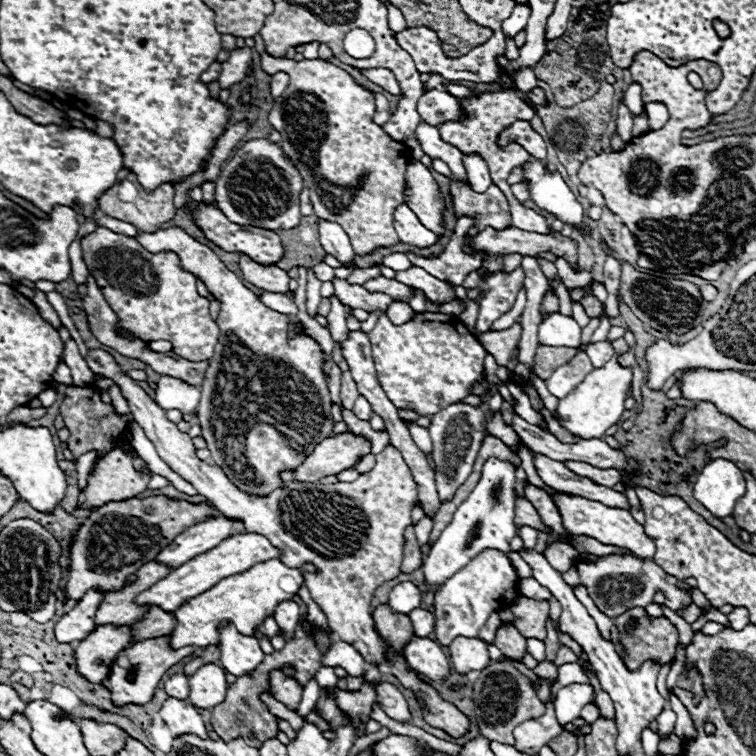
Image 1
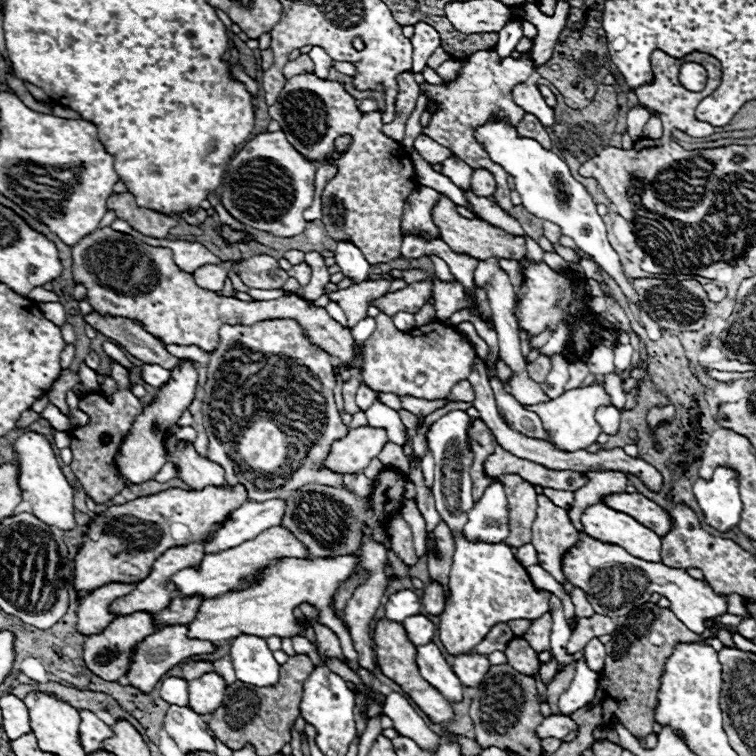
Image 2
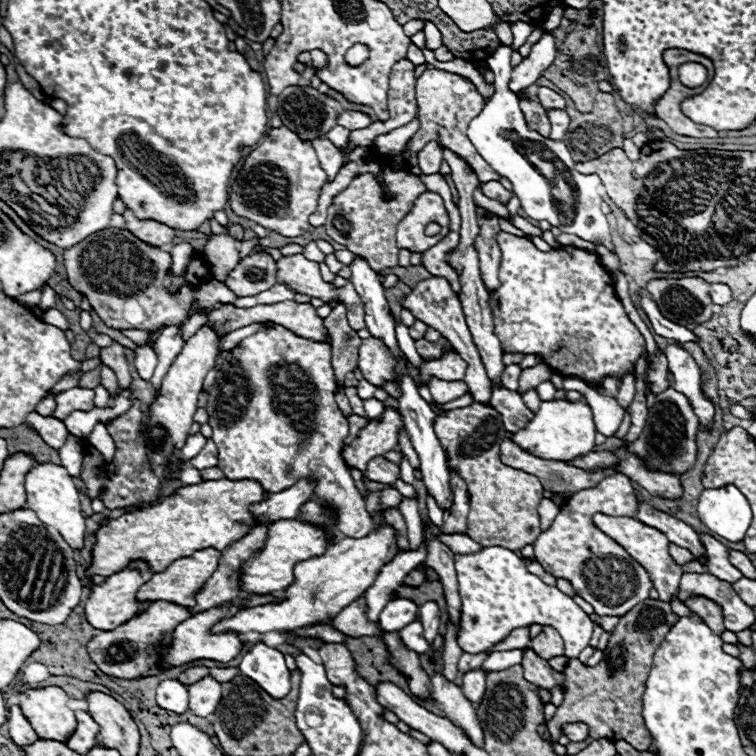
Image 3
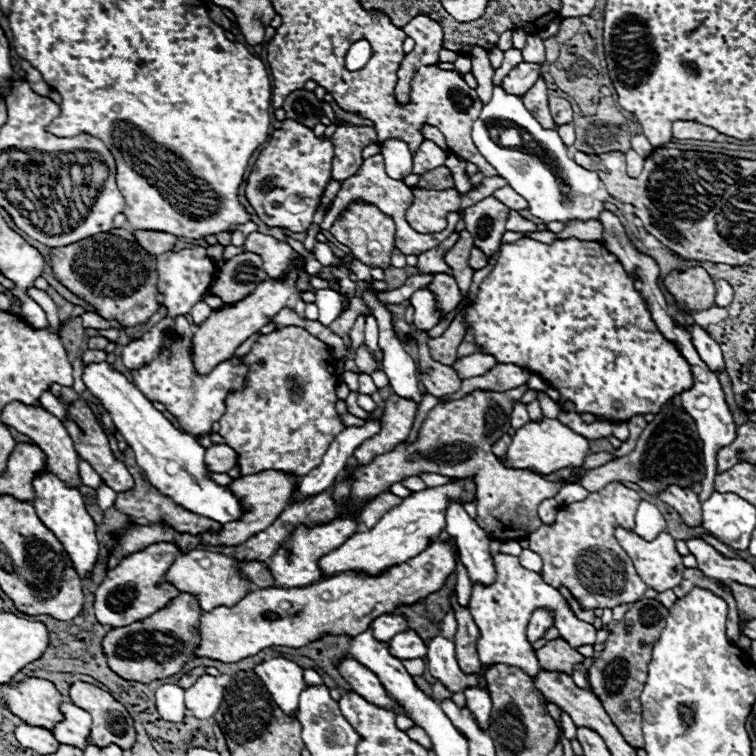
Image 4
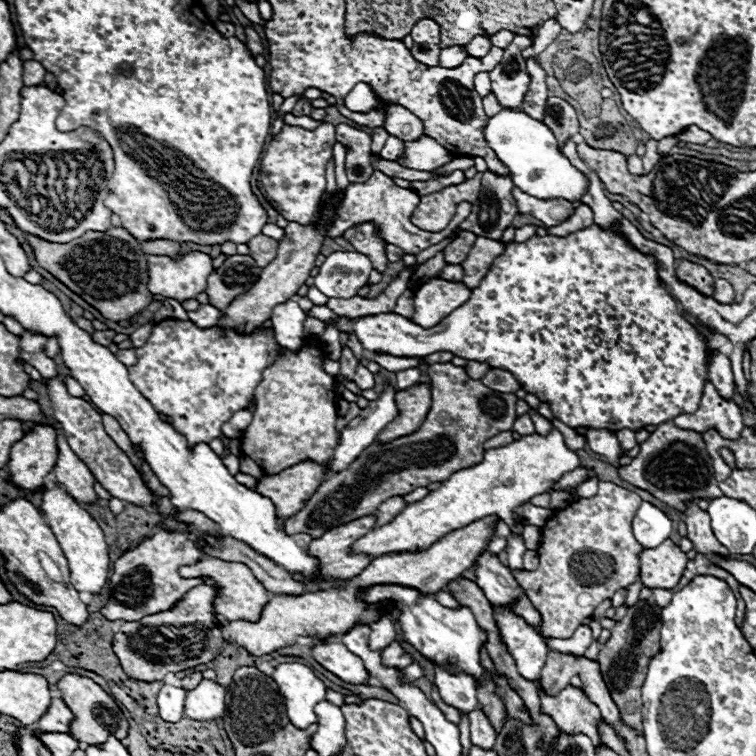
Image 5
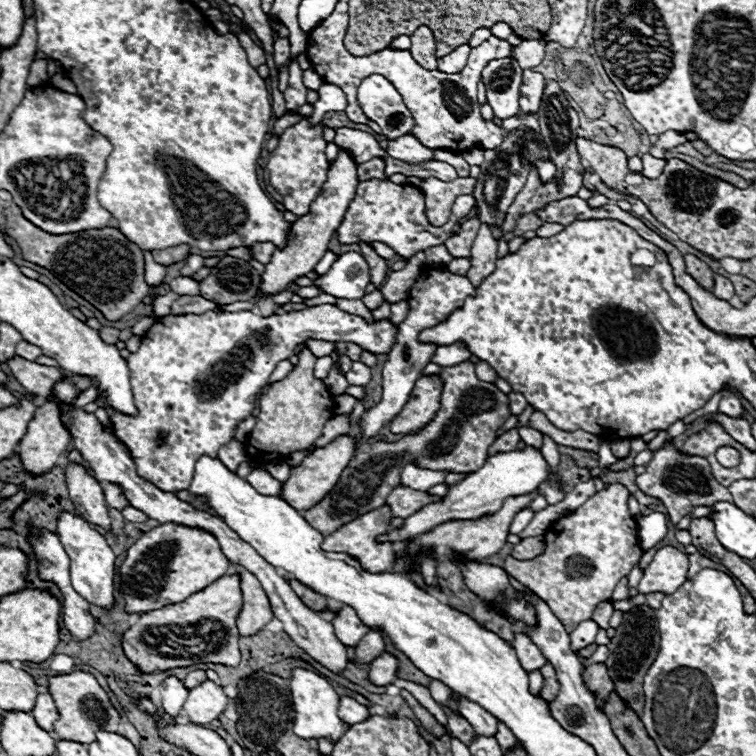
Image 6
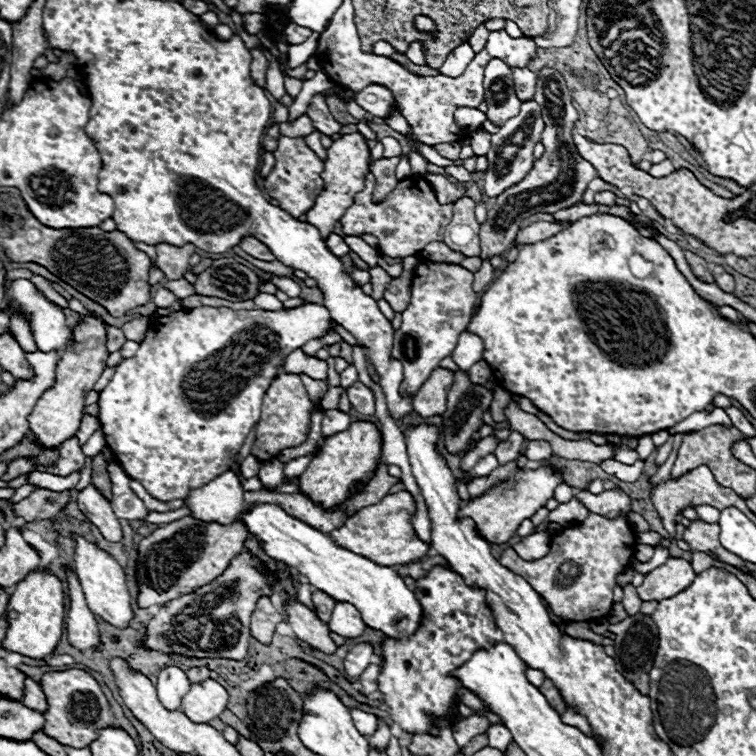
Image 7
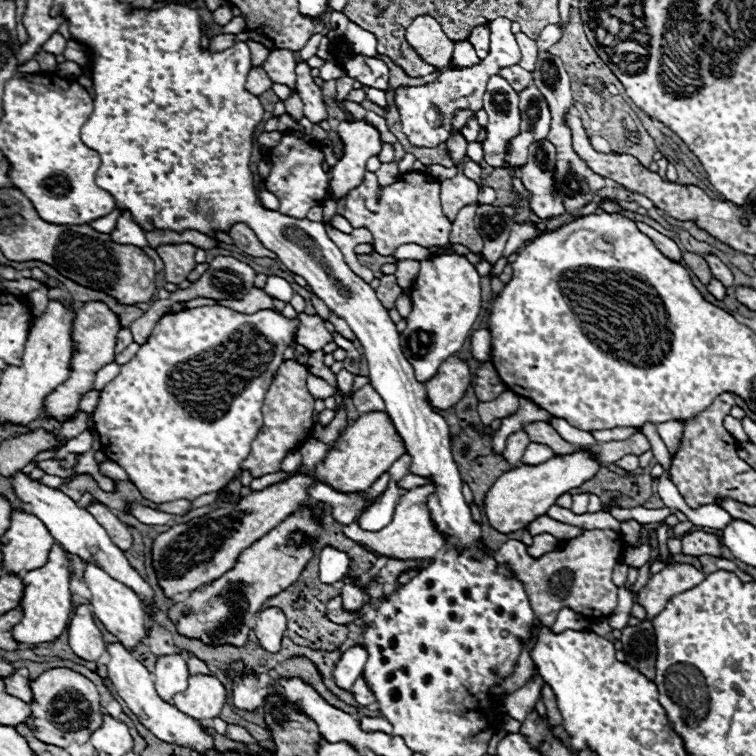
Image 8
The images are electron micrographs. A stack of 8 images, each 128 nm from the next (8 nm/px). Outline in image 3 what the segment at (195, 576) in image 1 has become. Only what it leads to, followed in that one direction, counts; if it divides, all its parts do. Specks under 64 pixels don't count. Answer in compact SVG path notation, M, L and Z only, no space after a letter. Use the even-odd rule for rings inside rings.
M282 520L274 522L268 530L268 542L264 550L254 554L244 566L242 574L242 590L244 592L254 592L254 594L268 594L268 592L278 592L286 590L294 582L294 566L298 562L304 562L312 556L318 556L326 552L330 546L326 532L314 524L308 524L304 520Z

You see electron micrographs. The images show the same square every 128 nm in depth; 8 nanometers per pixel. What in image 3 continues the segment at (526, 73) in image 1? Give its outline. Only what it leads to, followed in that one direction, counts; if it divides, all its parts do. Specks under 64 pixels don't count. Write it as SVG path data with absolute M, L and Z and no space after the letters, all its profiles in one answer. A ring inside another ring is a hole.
M552 110L550 112L550 122L552 122L552 134L550 136L554 140L562 140L564 134L566 134L566 130L568 130L568 124L570 124L568 114L562 112L562 110Z

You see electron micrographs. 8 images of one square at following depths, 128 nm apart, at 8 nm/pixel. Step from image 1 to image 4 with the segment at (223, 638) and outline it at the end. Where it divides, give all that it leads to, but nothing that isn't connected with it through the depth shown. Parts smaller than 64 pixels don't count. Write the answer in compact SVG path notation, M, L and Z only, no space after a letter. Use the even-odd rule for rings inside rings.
M272 658L258 664L254 672L262 678L262 682L266 682L266 688L276 704L286 714L298 716L298 696L304 688L308 688L304 670L286 658Z

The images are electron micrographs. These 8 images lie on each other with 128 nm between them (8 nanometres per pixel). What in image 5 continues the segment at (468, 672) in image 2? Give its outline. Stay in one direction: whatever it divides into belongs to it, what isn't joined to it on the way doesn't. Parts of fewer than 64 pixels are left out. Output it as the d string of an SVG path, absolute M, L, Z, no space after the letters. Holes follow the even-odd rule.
M480 708L470 712L470 740L484 750L492 750L496 742L496 732Z

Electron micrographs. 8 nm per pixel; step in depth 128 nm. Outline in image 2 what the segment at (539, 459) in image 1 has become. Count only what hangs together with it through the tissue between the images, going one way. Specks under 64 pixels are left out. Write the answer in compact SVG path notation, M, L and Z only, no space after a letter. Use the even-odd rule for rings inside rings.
M638 492L636 494L614 494L606 500L606 504L614 510L622 510L630 514L634 520L654 530L658 536L666 536L672 530L670 514Z

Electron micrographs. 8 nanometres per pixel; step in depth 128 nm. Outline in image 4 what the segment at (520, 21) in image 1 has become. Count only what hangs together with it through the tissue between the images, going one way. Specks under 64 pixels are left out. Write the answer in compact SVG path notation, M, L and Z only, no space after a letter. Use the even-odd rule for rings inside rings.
M494 86L492 100L482 108L480 118L472 126L472 138L478 146L480 154L498 170L498 174L518 192L522 198L528 200L530 212L536 218L542 218L544 222L564 220L570 222L574 218L578 220L590 220L600 216L602 212L602 200L598 198L600 192L600 178L598 172L584 170L578 166L572 156L568 154L562 138L556 130L542 128L536 118L526 110L522 98L508 96L500 86ZM502 136L518 136L520 140L514 140L518 144L504 146ZM538 146L540 152L554 160L556 166L548 166L532 148Z

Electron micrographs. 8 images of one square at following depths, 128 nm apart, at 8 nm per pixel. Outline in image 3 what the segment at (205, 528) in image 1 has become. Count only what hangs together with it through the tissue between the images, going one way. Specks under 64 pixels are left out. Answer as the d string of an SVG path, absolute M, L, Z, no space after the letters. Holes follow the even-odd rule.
M304 478L278 494L270 494L266 502L260 502L258 506L250 506L250 508L254 514L262 516L260 524L298 518L300 506L314 496L314 488L316 488L316 482L308 482Z

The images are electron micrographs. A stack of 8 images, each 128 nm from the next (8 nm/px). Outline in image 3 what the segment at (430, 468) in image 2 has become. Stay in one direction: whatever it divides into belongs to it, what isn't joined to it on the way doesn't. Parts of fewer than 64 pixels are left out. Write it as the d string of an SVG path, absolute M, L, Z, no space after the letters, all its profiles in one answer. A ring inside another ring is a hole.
M427 494L426 497L426 504L429 519L432 521L434 525L436 525L442 531L442 526L444 524L442 510L438 507L436 501L429 494Z

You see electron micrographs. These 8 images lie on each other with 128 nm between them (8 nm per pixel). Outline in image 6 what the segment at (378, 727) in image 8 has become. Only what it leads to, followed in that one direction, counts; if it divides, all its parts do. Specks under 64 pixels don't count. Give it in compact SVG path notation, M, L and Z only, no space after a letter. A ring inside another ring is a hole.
M342 696L338 714L340 714L340 718L342 718L344 722L350 722L350 726L356 724L356 722L362 722L364 718L370 718L368 708L362 706L362 704L358 704L356 700L352 700L352 698L348 698L348 696Z

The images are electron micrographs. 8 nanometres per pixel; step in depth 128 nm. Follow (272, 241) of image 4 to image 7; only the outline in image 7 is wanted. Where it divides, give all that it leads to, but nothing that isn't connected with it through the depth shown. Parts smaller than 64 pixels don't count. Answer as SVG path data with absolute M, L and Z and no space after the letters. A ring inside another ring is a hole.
M242 238L240 240L240 248L246 254L250 254L250 256L254 256L258 260L264 260L264 262L272 262L274 260L274 254L270 254L270 250L266 250L266 246L262 242L258 242L256 238Z

